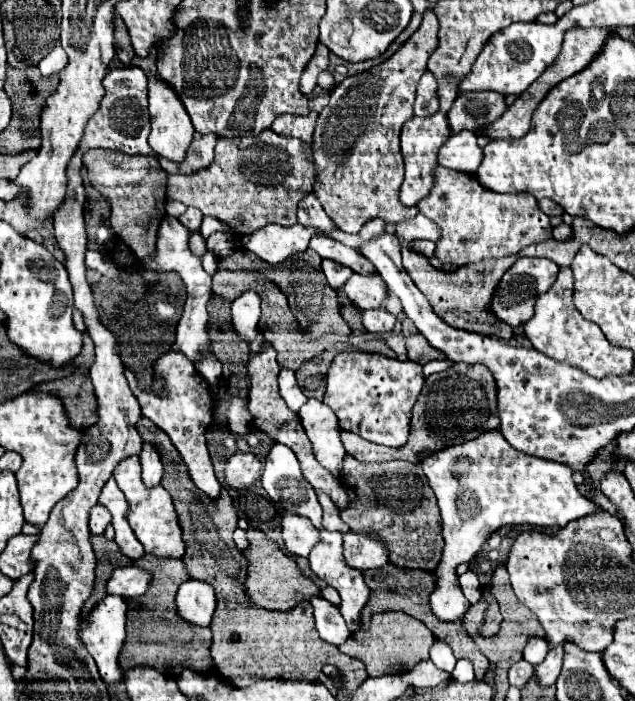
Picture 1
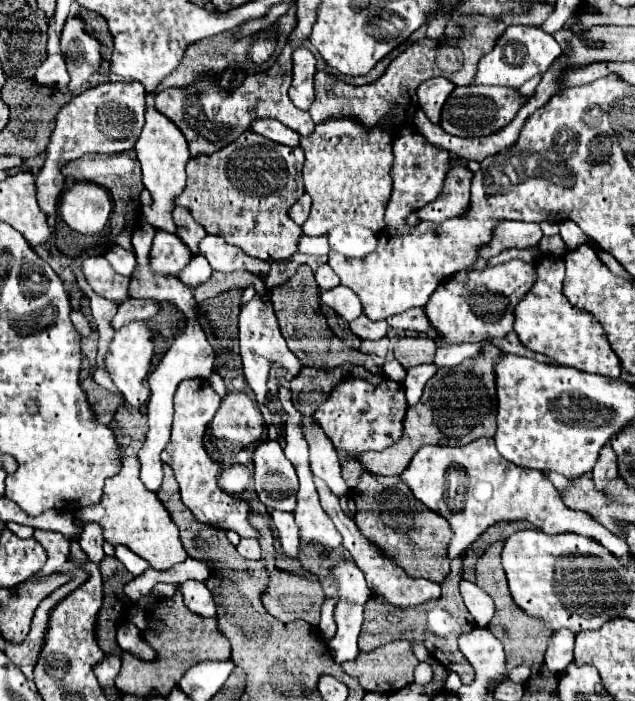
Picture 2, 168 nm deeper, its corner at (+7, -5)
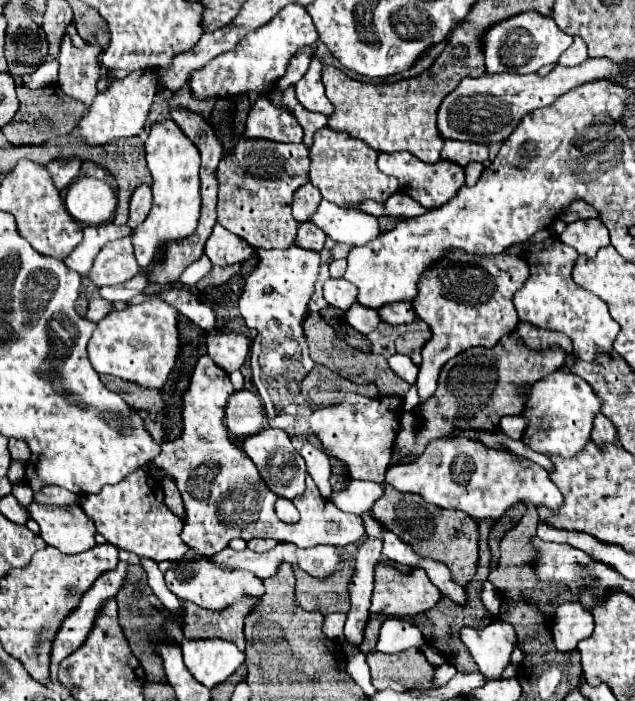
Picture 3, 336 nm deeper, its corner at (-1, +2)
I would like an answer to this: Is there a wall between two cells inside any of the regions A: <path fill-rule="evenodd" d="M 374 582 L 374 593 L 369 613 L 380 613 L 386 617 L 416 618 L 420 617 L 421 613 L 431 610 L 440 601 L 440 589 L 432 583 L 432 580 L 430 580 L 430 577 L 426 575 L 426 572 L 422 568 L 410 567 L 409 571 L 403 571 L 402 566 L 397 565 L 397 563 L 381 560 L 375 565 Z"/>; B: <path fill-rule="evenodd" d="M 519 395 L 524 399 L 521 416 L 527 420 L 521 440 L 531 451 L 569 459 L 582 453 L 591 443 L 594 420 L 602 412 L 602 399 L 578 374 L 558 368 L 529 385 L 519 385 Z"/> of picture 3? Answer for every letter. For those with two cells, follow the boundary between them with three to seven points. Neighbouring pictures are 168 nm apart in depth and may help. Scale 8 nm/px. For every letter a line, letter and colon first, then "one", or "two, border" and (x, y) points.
A: one
B: one

